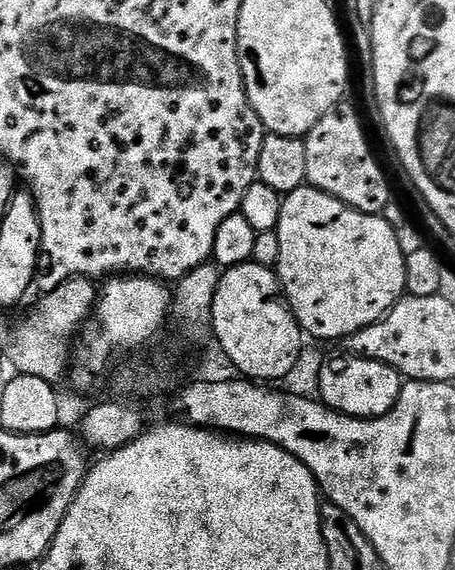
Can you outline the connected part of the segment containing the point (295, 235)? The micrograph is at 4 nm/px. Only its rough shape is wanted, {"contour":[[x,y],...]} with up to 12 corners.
{"contour":[[285,193],[280,291],[307,337],[345,341],[406,292],[399,229]]}

